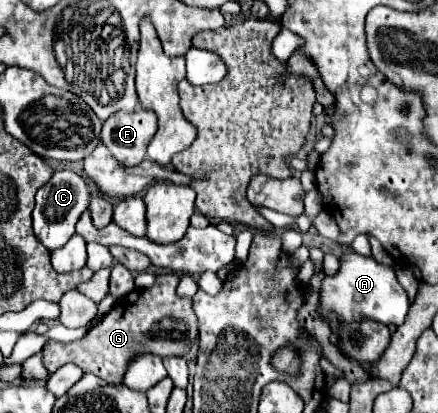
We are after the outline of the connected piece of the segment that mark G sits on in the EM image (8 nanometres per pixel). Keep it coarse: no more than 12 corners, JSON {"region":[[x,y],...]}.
{"region":[[180,276],[120,298],[83,338],[48,339],[52,374],[72,362],[122,384],[138,354],[186,356],[198,338]]}

